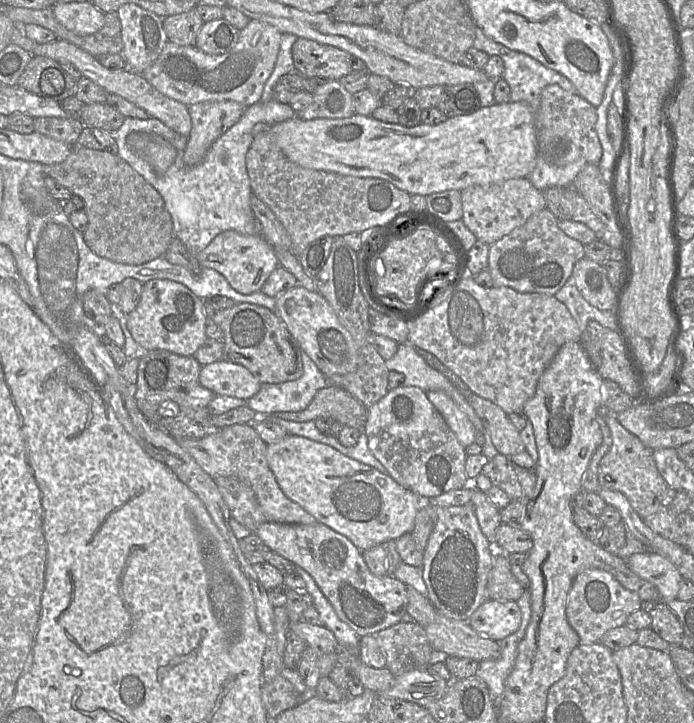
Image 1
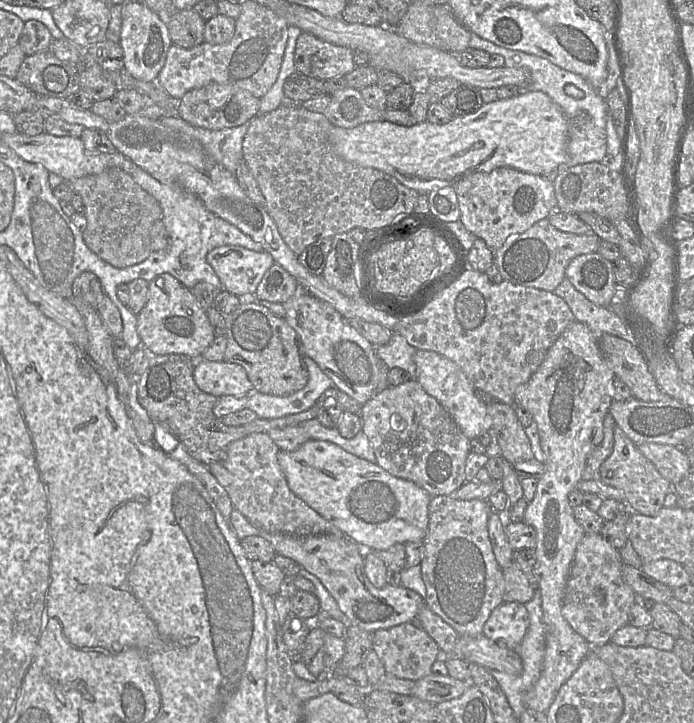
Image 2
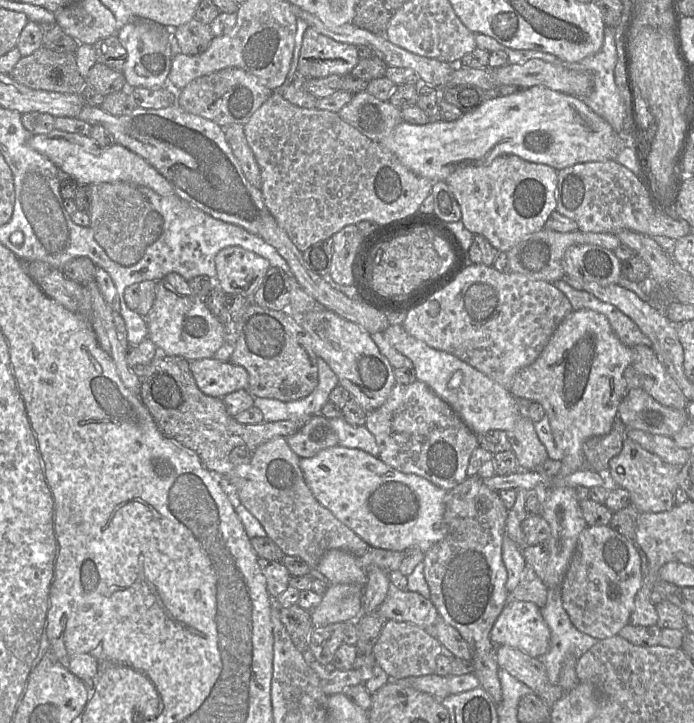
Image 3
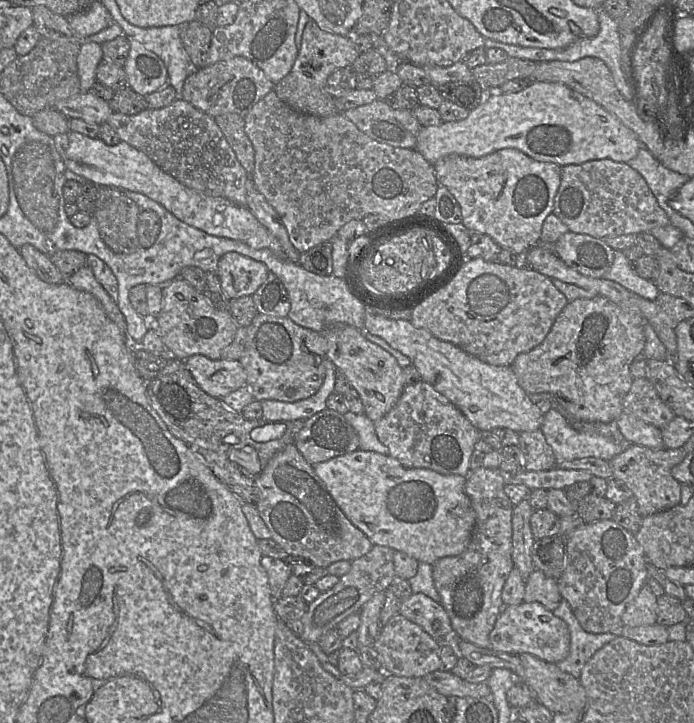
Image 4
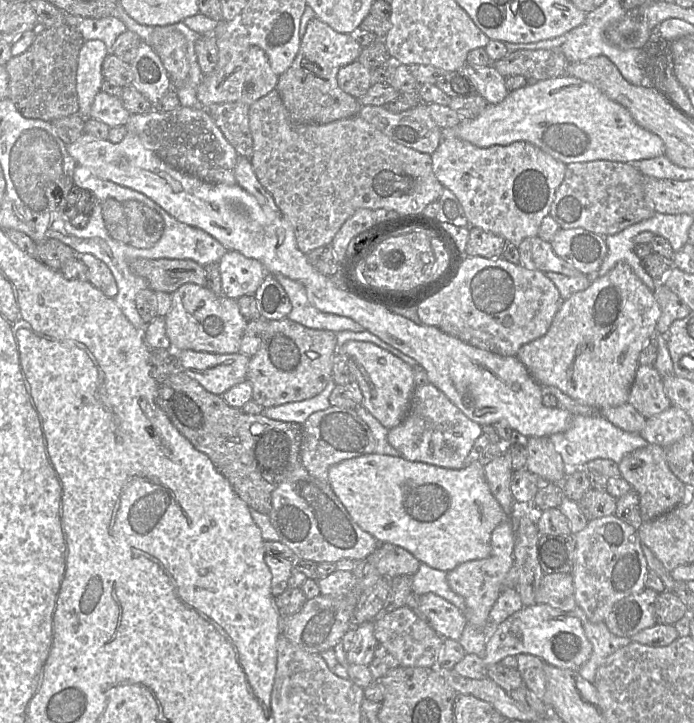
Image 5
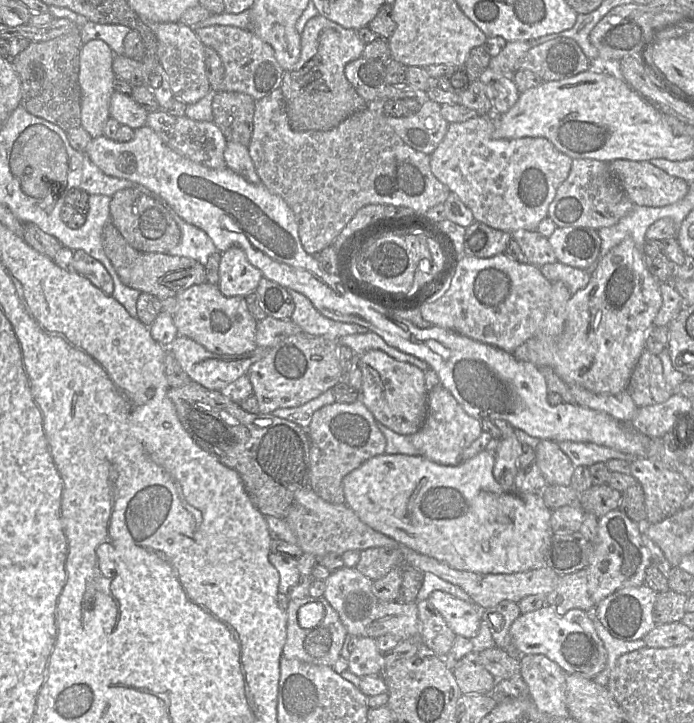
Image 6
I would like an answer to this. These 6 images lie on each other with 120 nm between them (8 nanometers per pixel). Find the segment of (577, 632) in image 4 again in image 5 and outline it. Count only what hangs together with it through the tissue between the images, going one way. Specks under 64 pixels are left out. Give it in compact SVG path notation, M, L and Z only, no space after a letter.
M578 606L572 612L573 616L580 620L585 635L592 644L592 653L589 659L577 671L584 679L593 683L599 665L618 648L633 641L630 637L616 636L604 622L590 622Z

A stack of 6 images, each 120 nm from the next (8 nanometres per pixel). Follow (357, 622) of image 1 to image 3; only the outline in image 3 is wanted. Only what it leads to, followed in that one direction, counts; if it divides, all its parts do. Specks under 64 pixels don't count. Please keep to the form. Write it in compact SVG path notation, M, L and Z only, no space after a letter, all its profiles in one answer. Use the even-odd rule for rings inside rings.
M330 549L325 552L316 570L330 584L357 584L364 587L367 583L367 571L358 565L356 556L344 550ZM392 588L375 611L387 620L411 622L425 629L440 618L430 599L418 592Z

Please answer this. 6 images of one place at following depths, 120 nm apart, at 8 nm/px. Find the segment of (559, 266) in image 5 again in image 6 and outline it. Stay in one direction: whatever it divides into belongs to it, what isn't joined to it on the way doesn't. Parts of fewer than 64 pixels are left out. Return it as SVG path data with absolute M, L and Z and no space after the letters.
M517 230L512 233L512 238L521 247L527 258L527 263L541 267L558 261L548 238L537 230Z

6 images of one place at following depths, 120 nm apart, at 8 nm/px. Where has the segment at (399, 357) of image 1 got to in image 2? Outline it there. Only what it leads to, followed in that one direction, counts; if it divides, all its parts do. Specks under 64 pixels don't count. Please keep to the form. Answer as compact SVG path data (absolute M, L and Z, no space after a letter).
M393 331L387 344L375 346L375 349L377 356L389 369L401 368L407 371L412 379L416 378L414 355L417 349L410 345L398 331Z

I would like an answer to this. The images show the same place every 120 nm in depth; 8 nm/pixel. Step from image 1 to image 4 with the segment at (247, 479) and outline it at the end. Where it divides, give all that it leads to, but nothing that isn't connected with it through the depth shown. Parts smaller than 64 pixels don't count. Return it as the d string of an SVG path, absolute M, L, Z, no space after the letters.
M294 444L277 452L256 480L259 497L254 504L269 529L272 540L288 555L326 568L334 562L353 561L373 547L368 537L354 526L335 503L323 481L317 476Z

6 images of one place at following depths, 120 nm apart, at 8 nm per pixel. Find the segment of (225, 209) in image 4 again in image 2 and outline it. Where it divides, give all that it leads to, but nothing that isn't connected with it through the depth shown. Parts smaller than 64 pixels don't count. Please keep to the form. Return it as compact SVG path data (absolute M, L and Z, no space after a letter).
M44 132L36 136L5 133L1 136L1 139L25 161L42 164L50 173L61 176L65 181L98 174L111 167L118 167L131 174L136 167L135 163L117 150L112 153L87 151L80 137L54 136Z

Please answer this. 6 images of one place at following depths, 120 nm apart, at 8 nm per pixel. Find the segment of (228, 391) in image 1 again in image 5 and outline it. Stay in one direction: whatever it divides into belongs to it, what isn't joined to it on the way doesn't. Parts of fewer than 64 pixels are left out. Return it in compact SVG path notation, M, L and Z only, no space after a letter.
M177 351L181 370L207 391L222 395L246 380L250 357L241 353L213 354L202 351Z

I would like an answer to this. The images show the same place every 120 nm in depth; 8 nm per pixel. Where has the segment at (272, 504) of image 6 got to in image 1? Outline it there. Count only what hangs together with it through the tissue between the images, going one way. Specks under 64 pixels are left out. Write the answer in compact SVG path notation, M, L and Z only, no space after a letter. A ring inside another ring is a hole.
M166 350L143 351L139 356L138 377L135 386L135 400L137 407L151 424L157 425L161 430L171 435L178 443L182 439L199 439L216 433L220 428L211 424L207 406L216 396L211 390L203 387L199 382L201 364L194 356L182 356ZM328 384L317 391L309 405L302 411L267 414L293 422L305 422L317 418L339 421L342 425L363 429L367 408L345 389ZM166 401L175 402L178 405L177 416L167 412L167 408L161 409L161 404Z

